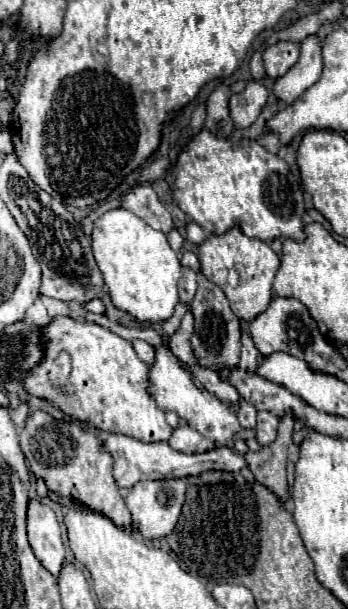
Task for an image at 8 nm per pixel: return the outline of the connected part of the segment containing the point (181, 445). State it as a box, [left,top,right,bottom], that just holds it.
[168,427,214,453]

